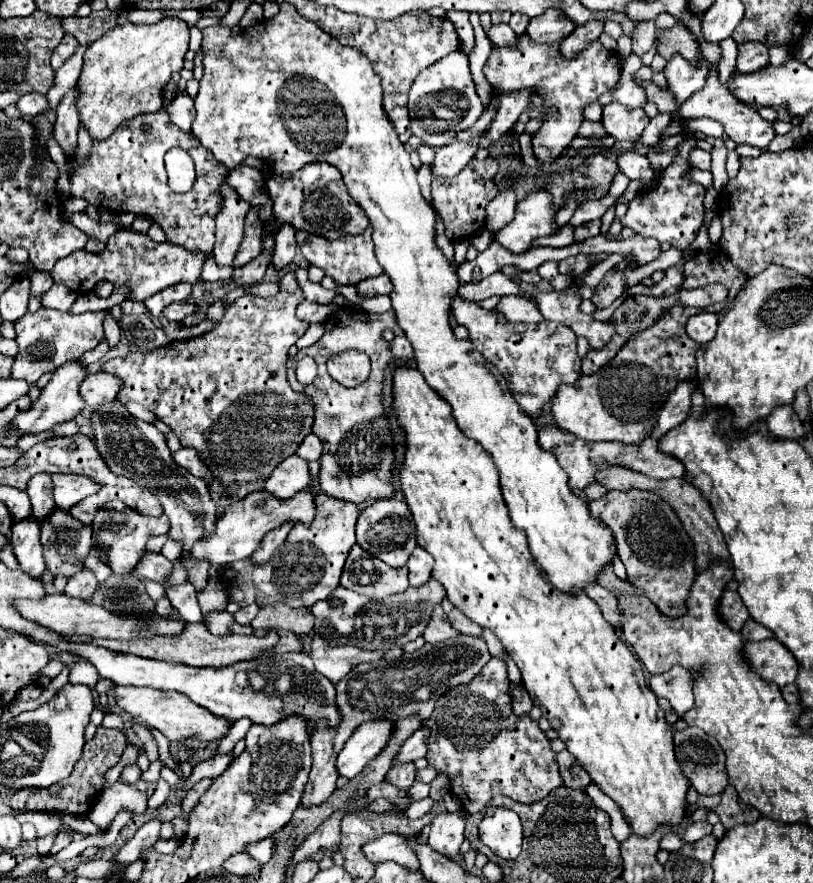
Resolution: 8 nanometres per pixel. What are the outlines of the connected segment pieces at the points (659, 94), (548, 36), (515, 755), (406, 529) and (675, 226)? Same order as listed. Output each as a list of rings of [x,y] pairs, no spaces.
[[[641,84],[645,90],[647,90],[647,100],[655,102],[659,106],[659,112],[675,112],[675,102],[673,102],[673,96],[671,92],[665,92],[665,90],[659,90],[655,84]]]
[[[551,10],[551,12],[543,12],[543,16],[531,18],[529,26],[527,26],[527,36],[533,42],[541,42],[541,44],[555,44],[565,40],[571,32],[573,32],[575,24],[571,24],[569,20],[563,20],[563,16],[559,16],[559,12]]]
[[[491,658],[467,686],[459,686],[441,696],[425,726],[431,730],[429,764],[449,776],[451,790],[467,814],[481,812],[497,794],[531,804],[563,784],[555,754],[537,722],[527,714],[515,716],[507,664],[499,658]]]
[[[389,498],[371,502],[357,520],[357,544],[365,548],[369,554],[381,558],[389,566],[405,566],[413,548],[417,546],[415,540],[415,522],[411,520],[411,510],[407,502]]]
[[[687,134],[685,140],[677,146],[677,156],[673,162],[659,172],[659,182],[655,188],[641,188],[639,194],[627,204],[627,212],[621,218],[623,226],[629,226],[635,234],[645,238],[655,238],[659,242],[669,242],[677,250],[691,248],[693,240],[697,238],[697,232],[703,224],[703,198],[705,188],[693,180],[685,180],[685,174],[691,172],[689,164],[689,152],[697,146],[697,138],[693,134]]]

